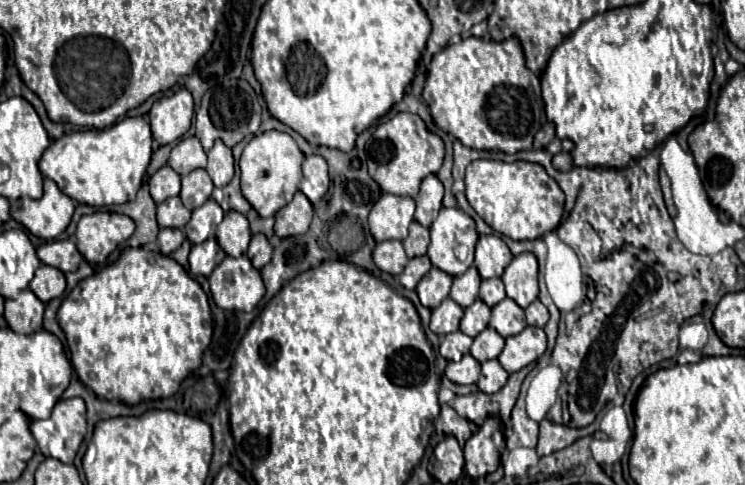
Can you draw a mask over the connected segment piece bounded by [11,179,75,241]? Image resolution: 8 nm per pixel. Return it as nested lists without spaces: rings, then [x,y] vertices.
[[[45,179],[41,199],[15,199],[11,201],[11,217],[27,227],[35,237],[51,241],[57,239],[73,217],[73,201]]]

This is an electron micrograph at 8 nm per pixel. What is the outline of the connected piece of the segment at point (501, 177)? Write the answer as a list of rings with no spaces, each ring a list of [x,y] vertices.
[[[479,159],[475,163],[469,163],[465,185],[467,201],[477,211],[477,215],[497,233],[507,235],[513,241],[543,237],[545,233],[555,231],[563,217],[565,195],[557,181],[549,177],[539,163],[505,163]]]

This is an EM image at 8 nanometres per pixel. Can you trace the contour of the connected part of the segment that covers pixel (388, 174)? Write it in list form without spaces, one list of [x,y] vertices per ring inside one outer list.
[[[397,113],[387,123],[381,123],[365,147],[367,147],[369,175],[377,181],[377,185],[385,193],[405,195],[405,197],[413,197],[413,199],[419,193],[421,181],[427,175],[439,171],[439,167],[443,163],[443,155],[445,155],[441,137],[427,131],[421,117],[413,115],[413,113]]]

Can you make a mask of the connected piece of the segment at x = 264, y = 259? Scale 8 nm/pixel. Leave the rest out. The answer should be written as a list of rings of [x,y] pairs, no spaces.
[[[253,235],[251,237],[247,257],[251,259],[251,263],[253,263],[255,269],[261,269],[263,265],[267,265],[271,261],[271,253],[273,253],[273,247],[269,245],[269,241],[267,241],[265,235]]]

